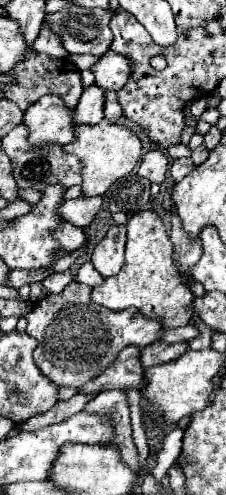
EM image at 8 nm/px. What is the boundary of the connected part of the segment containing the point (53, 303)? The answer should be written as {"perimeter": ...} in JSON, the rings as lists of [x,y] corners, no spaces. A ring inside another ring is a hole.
{"perimeter":[[[70,282],[60,294],[48,294],[44,300],[40,300],[40,304],[32,304],[32,310],[26,314],[26,334],[38,340],[38,348],[34,350],[36,366],[58,388],[80,388],[104,372],[116,360],[122,348],[142,348],[160,338],[162,324],[158,320],[144,318],[136,308],[114,312],[100,304],[92,304],[90,292],[90,286]]]}

